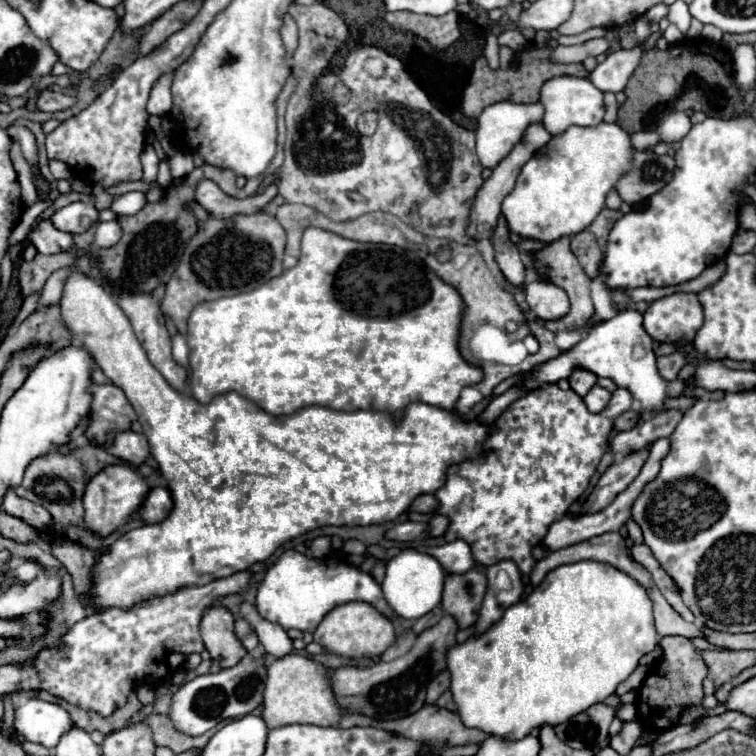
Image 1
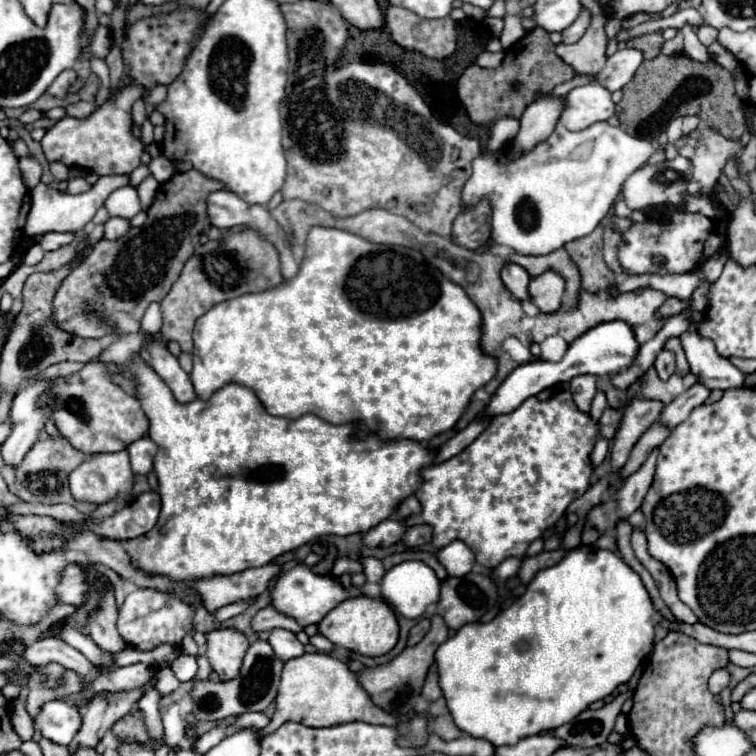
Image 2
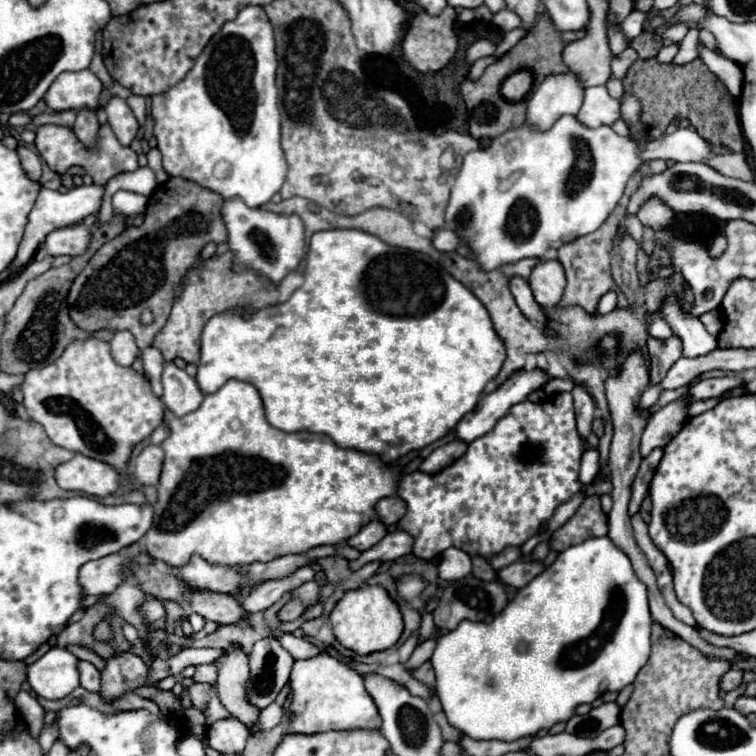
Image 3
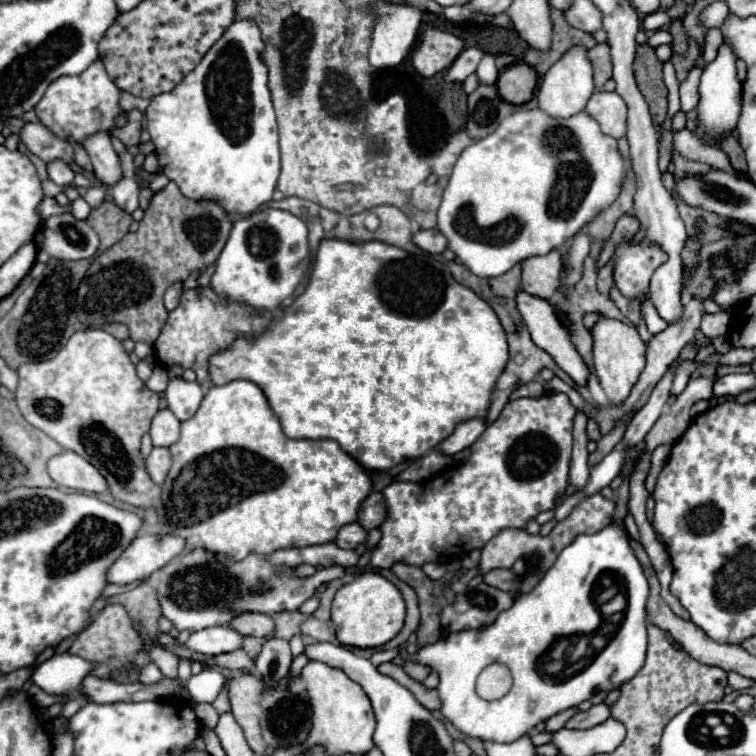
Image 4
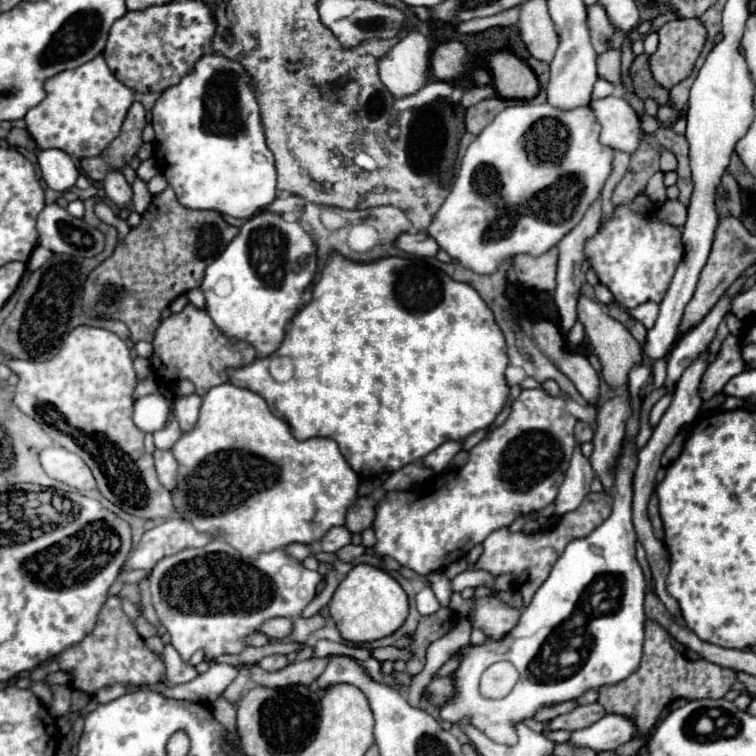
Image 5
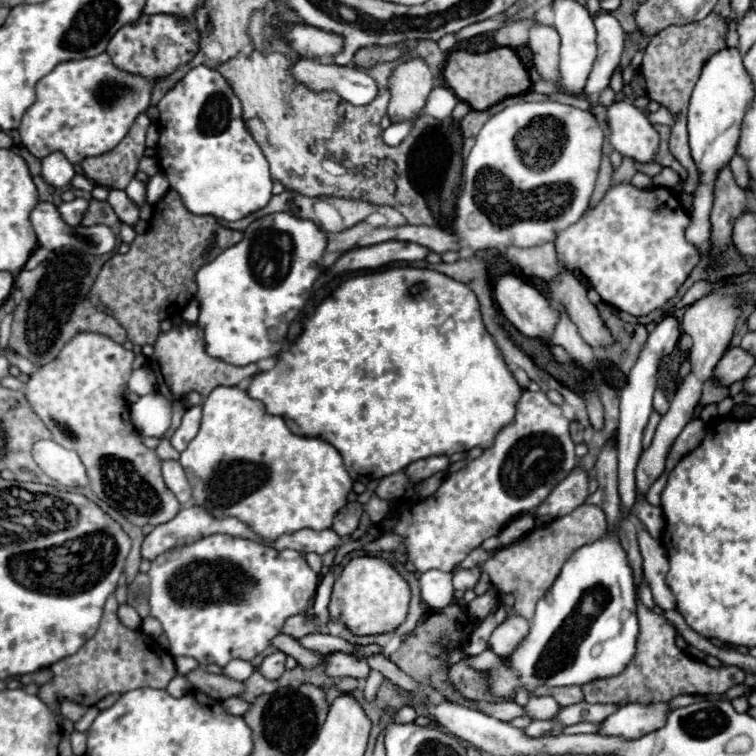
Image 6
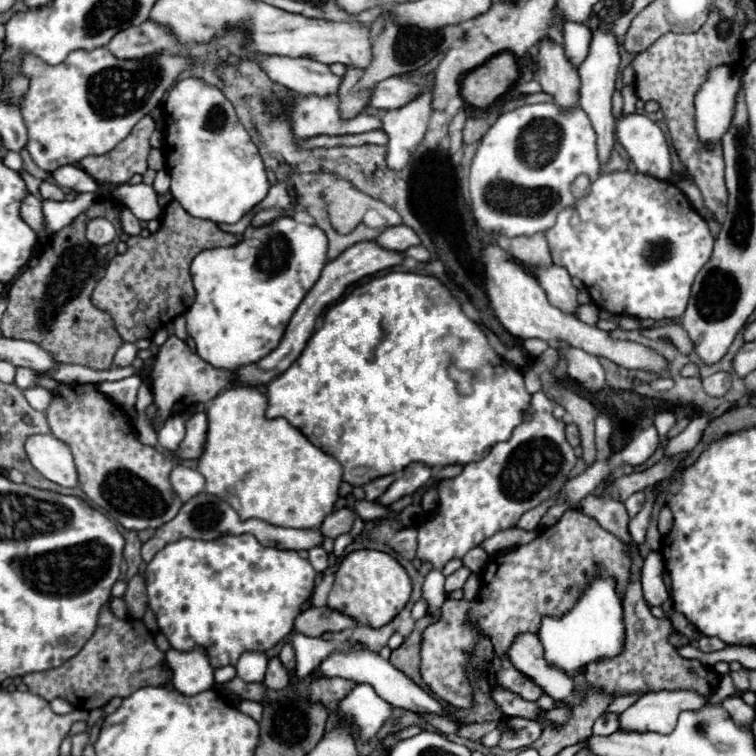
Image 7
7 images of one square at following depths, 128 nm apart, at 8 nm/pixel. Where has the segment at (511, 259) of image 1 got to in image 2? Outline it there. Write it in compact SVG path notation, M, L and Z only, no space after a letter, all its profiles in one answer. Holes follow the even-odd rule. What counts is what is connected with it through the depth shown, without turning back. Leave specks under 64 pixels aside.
M518 264L504 266L502 268L502 282L512 292L514 298L518 298L518 300L530 300L530 294L528 294L530 276L528 276L528 272L522 266L518 266Z

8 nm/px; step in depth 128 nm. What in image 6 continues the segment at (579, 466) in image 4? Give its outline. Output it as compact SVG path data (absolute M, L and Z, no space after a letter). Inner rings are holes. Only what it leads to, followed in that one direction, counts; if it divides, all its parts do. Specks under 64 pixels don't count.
M574 468L532 514L534 518L540 516L560 518L578 508L586 496L588 496L588 474L580 468Z

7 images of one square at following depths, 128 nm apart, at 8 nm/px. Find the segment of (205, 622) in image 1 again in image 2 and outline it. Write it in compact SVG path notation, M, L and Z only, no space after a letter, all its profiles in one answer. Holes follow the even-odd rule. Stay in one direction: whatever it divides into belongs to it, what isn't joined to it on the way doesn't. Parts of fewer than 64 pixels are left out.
M224 628L208 632L208 660L218 674L220 682L228 682L238 676L242 668L242 660L248 650L248 640L242 632Z

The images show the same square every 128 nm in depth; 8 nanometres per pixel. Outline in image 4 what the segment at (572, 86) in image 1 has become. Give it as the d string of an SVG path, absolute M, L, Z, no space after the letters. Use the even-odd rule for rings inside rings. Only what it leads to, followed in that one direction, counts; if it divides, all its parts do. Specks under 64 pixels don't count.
M594 92L586 104L586 112L598 120L600 130L616 140L626 136L628 108L616 92Z

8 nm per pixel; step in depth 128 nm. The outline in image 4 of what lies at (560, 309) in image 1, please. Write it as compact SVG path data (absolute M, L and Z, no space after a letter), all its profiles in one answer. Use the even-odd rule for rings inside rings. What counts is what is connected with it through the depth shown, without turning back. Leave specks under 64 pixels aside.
M552 250L544 256L532 256L522 262L522 290L550 300L560 286L562 274L562 254L560 250Z

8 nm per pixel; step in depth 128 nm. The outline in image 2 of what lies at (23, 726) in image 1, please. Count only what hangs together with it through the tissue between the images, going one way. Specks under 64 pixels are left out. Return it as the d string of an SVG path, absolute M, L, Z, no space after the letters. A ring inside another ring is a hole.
M64 700L46 702L38 718L34 718L34 728L38 728L44 738L62 746L68 746L72 742L80 726L82 726L80 710Z

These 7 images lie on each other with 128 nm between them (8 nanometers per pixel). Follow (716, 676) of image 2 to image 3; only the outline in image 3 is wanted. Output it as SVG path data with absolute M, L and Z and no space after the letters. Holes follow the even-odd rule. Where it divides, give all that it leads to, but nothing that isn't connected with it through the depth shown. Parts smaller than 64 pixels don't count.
M730 668L724 676L722 676L722 682L720 682L720 688L730 692L734 688L738 688L742 684L742 672L736 670L736 668Z

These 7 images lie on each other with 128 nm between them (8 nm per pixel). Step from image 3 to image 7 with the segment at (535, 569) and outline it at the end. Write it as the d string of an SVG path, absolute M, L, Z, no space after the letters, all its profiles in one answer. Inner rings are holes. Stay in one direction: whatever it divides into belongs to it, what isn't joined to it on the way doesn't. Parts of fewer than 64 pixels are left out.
M462 566L462 568L456 570L454 574L450 574L450 576L446 578L446 582L444 582L444 590L446 590L446 594L450 594L450 592L462 588L468 576L470 576L470 570L468 570L466 566Z

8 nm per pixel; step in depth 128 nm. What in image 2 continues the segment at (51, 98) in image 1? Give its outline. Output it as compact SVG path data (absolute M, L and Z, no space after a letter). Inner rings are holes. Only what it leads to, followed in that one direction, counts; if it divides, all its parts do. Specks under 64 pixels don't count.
M74 102L74 104L70 104L70 106L66 108L66 114L72 116L72 118L78 118L78 120L84 120L84 118L88 118L94 110L96 110L96 106L90 104L90 102Z

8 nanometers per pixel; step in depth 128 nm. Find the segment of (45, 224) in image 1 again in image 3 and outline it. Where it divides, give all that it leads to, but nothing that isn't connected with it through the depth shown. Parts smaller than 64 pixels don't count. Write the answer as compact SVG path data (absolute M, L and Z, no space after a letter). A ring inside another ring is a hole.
M72 224L64 228L56 228L46 236L44 250L48 256L82 256L92 240L92 232L84 224Z

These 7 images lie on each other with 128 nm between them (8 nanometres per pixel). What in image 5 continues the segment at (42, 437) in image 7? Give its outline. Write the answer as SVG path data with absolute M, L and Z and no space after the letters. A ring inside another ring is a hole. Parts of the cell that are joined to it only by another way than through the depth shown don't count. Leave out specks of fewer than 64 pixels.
M62 446L44 448L40 452L40 464L50 478L60 480L76 490L96 488L94 476L90 472L90 468L84 464L84 460L80 456L76 456L74 452L64 450Z

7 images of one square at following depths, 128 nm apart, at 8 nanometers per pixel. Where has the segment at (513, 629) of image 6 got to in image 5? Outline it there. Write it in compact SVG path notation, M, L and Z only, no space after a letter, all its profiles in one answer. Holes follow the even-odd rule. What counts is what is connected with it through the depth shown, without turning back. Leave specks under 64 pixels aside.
M484 596L472 600L476 608L472 610L472 626L478 626L492 640L502 640L520 620L520 610L506 606L496 596Z

